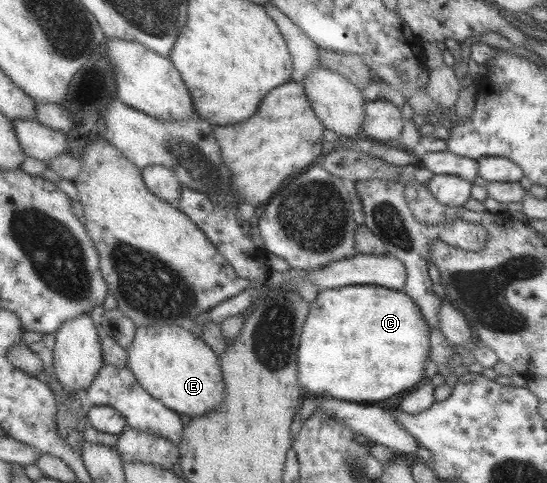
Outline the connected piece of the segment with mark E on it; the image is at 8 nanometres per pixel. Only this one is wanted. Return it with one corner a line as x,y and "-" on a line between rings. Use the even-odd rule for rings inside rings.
137,326
134,341
126,350
127,368
141,388
169,410
201,416
217,410
223,402
225,383
217,356
201,338
177,326

